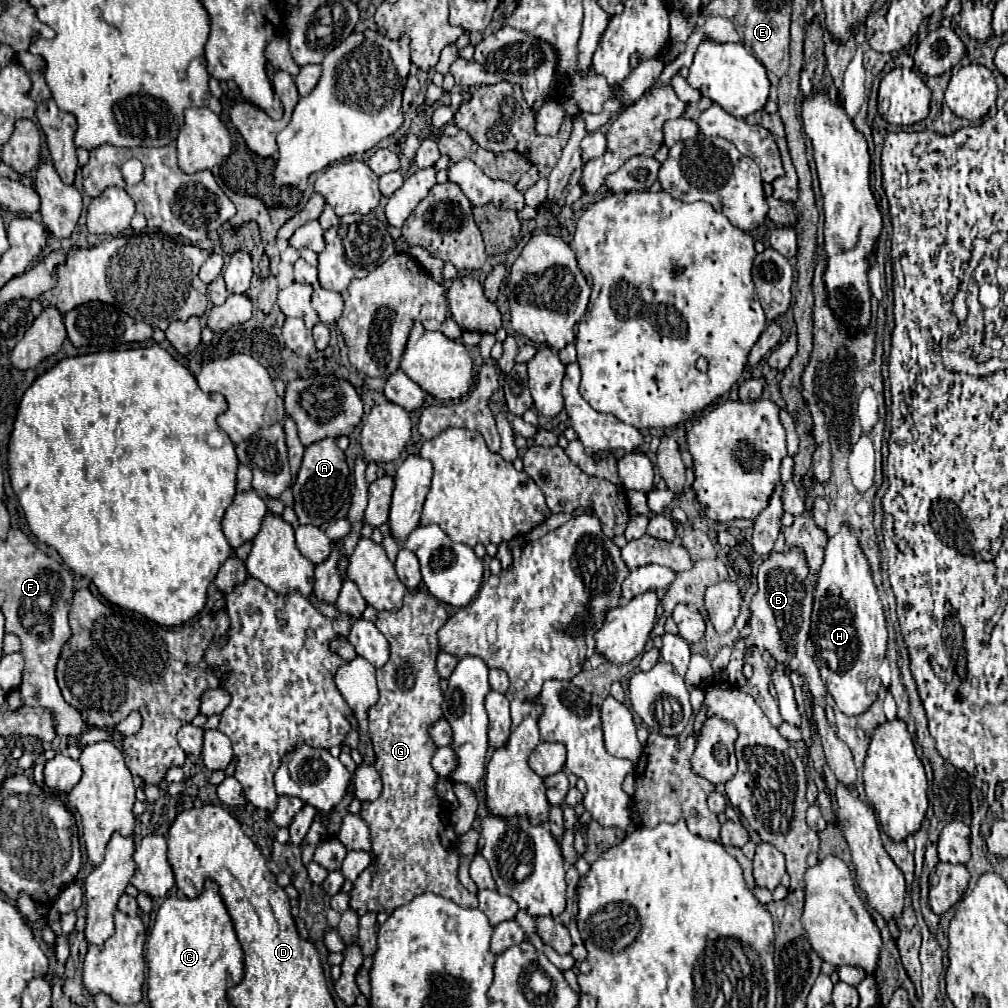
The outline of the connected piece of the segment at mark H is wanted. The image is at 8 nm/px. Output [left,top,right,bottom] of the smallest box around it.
[810,526,888,716]

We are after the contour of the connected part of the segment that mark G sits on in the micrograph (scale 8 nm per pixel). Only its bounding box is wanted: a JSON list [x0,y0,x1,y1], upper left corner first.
[350,590,478,916]

